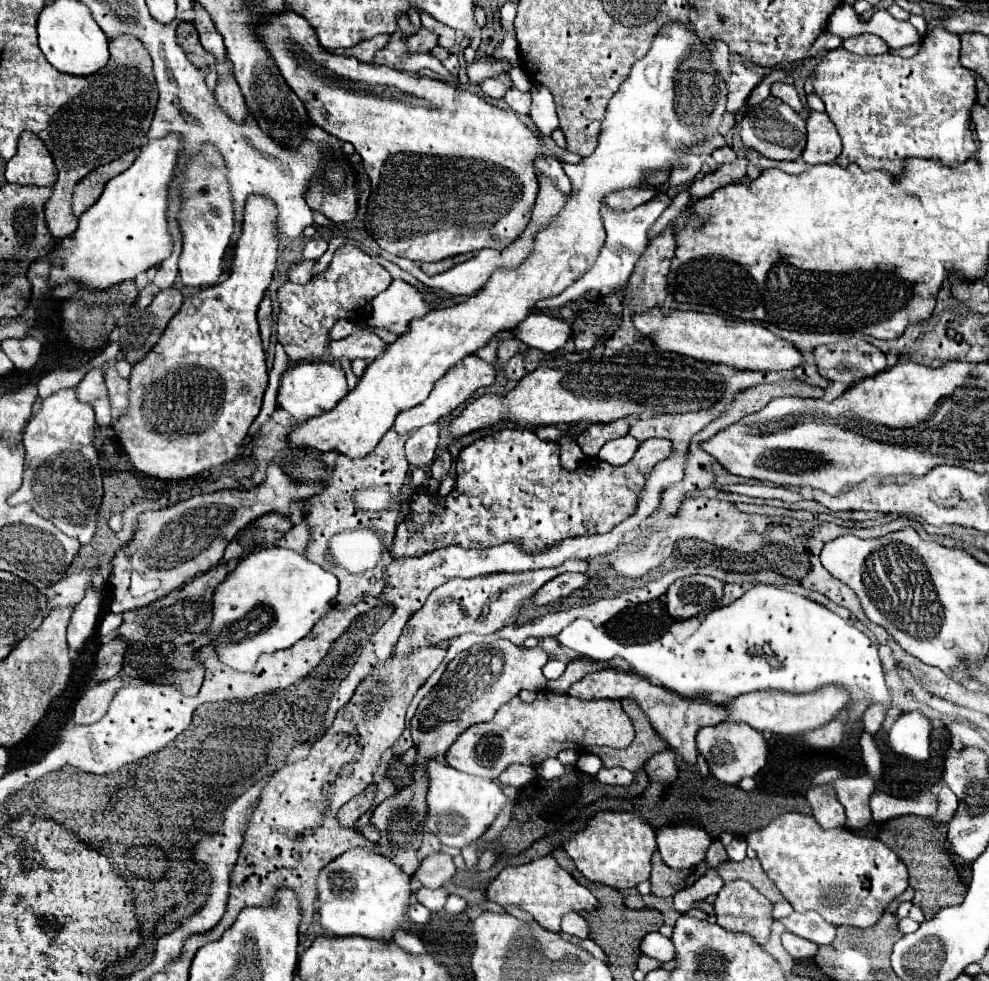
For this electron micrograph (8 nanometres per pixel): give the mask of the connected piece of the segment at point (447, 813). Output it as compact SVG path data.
M430 759L426 763L426 775L428 775L426 827L444 845L462 849L462 847L470 845L472 841L480 839L506 803L506 795L502 793L500 785L496 781L462 773L462 771L450 767L448 763Z

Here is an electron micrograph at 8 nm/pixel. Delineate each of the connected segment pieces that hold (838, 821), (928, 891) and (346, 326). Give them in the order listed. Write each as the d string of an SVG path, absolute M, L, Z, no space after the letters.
M830 783L810 787L806 793L806 799L812 805L814 819L824 829L834 829L844 825L844 807L840 805L834 789L830 789Z
M916 815L890 819L878 831L878 839L882 839L906 863L910 871L910 887L916 891L912 903L924 911L926 919L934 917L934 913L938 913L938 909L942 907L960 905L966 895L966 885L958 875L958 867L952 859L946 833L948 825L934 825L934 821Z
M341 319L330 330L330 333L329 333L330 339L340 340L340 339L346 338L357 329L358 327L353 321Z

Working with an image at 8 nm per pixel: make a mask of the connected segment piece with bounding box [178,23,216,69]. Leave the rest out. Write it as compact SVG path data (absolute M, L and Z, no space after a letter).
M180 23L178 25L178 41L184 47L188 59L198 67L198 69L212 69L216 65L214 55L206 53L206 49L202 49L196 27L192 23Z

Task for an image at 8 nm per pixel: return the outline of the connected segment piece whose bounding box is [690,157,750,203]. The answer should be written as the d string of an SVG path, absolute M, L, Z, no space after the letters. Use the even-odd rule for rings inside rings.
M738 157L732 163L722 163L716 171L704 175L702 179L696 179L690 185L690 191L692 191L692 201L690 203L698 201L702 197L708 197L710 193L714 193L716 189L720 189L724 185L740 181L746 175L746 167L748 165L750 165L750 161L746 157Z

